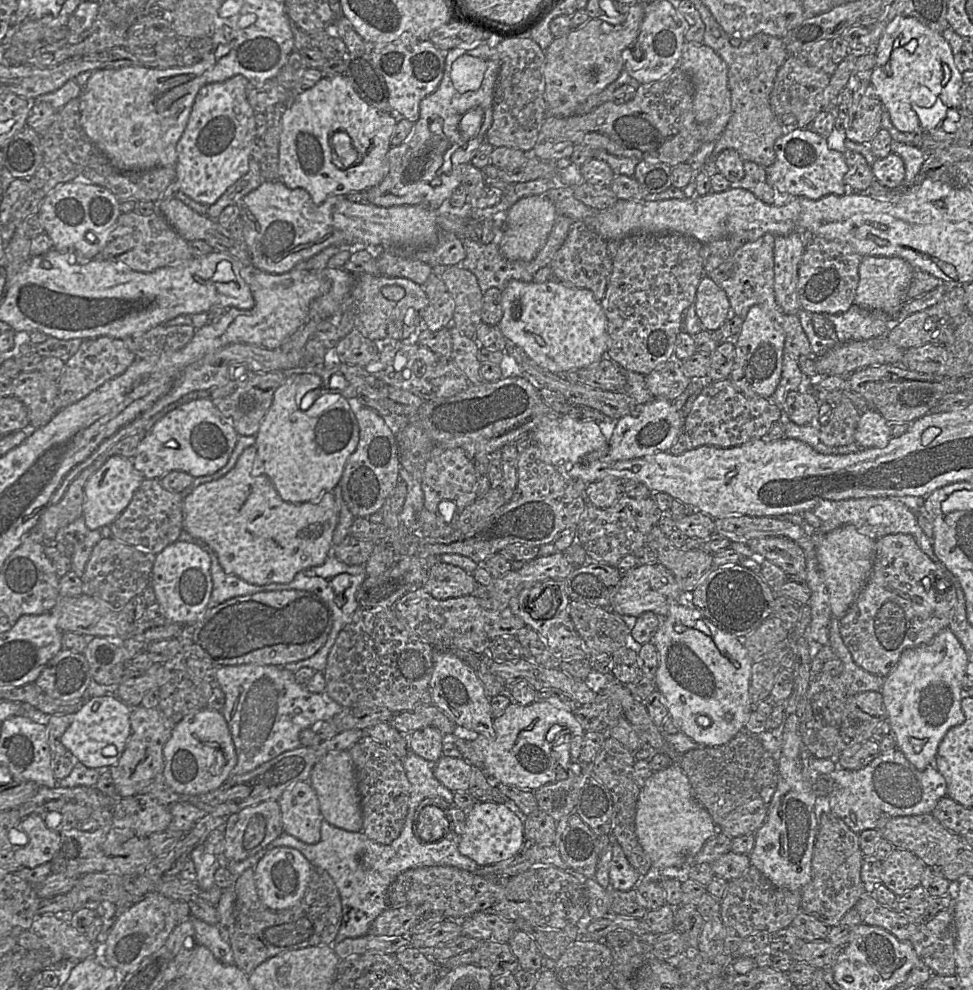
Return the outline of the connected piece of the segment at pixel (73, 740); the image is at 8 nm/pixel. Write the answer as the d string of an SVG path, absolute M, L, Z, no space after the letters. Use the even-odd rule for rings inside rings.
M115 695L91 698L75 713L71 724L61 737L61 742L79 762L89 768L111 767L119 761L130 737L132 708ZM95 703L98 703L99 707L94 711ZM108 744L117 747L118 752L115 756L103 755L103 748Z

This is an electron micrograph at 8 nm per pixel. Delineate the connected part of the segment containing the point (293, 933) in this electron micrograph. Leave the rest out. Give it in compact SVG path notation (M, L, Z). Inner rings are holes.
M254 868L243 871L233 888L236 899L225 937L231 946L234 964L246 974L281 953L335 943L342 923L342 904L333 879L324 869L312 868L305 895L295 906L285 910L271 910L262 903L257 892Z

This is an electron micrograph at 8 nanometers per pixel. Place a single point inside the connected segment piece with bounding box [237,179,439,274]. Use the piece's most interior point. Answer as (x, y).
(281, 226)

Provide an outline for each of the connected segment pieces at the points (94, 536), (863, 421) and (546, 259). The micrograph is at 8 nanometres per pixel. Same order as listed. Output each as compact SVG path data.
M81 515L72 523L60 528L55 539L57 541L66 539L73 544L74 552L71 557L72 571L81 578L84 574L86 564L91 556L93 548L102 537L98 529L90 530L85 525L85 519L83 515Z
M866 407L862 410L860 415L857 428L855 431L855 444L857 444L861 448L882 448L885 447L888 442L892 439L889 424L888 423L895 423L895 422L887 422L887 420L876 410L872 408Z
M558 214L555 223L549 233L546 243L537 253L537 255L529 262L521 260L508 260L500 252L500 234L496 235L489 244L482 244L477 240L463 240L463 246L466 252L465 259L458 266L472 272L478 281L479 287L483 293L489 288L495 287L503 291L511 280L520 280L523 282L531 282L533 276L543 267L549 265L554 258L556 252L563 245L571 225L574 223L569 217Z

